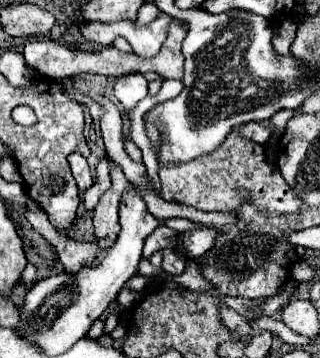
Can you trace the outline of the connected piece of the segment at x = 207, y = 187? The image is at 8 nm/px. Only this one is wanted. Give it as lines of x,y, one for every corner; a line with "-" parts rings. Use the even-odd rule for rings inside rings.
232,129
218,151
200,155
188,163
160,163
160,195
166,201
178,201
192,205
202,211
232,211
240,205
238,189
252,191
252,203
266,211
294,213
300,209
302,201
292,193
288,183
282,179
276,167
266,163
264,147
244,139
240,129

